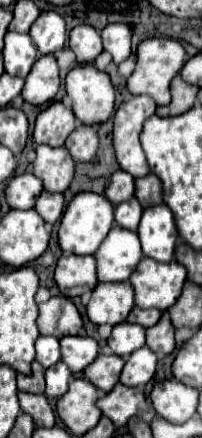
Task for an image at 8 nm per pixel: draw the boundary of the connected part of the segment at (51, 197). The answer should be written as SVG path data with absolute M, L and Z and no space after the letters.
M42 192L36 200L34 210L44 218L46 224L54 224L64 210L64 196L62 194L52 194L52 192Z

